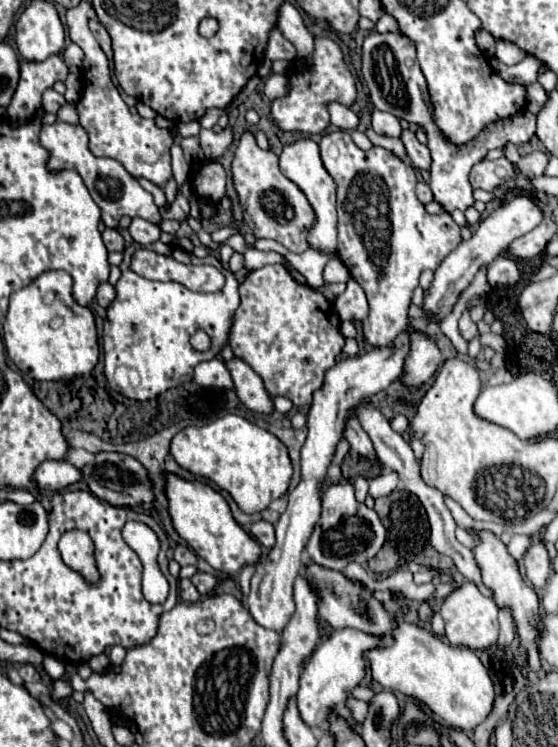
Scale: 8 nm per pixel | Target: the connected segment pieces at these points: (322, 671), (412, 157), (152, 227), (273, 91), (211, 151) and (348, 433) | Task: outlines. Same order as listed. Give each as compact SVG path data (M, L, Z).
M341 629L341 631L335 631L325 643L321 643L313 651L309 663L305 665L301 673L299 691L297 691L297 705L299 705L301 719L309 727L323 725L329 707L343 703L347 697L347 691L351 691L363 679L365 651L373 647L387 647L391 645L391 641L393 641L391 637L375 637L375 635L355 631L355 629Z
M403 129L401 141L403 141L405 149L407 149L407 159L411 161L411 165L417 167L417 169L429 169L429 165L431 165L429 147L423 145L423 143L419 143L417 137L415 137L415 133L411 129Z
M135 217L135 219L131 221L131 225L129 225L129 233L131 233L133 241L139 243L139 245L155 243L155 241L159 241L159 237L161 237L161 229L159 229L159 225L149 223L149 221L141 219L141 217Z
M273 73L267 81L265 81L265 95L269 99L279 99L281 95L285 95L285 91L289 91L289 79L285 79L279 73Z
M225 127L221 133L215 133L211 129L201 129L201 135L199 135L199 141L201 141L201 147L203 147L203 153L207 159L219 159L227 153L227 149L231 147L233 143L233 127Z
M349 419L349 427L345 427L345 435L343 437L349 441L349 445L351 445L353 451L357 451L363 457L375 459L373 443L371 443L369 435L363 431L363 427L359 425L357 419Z

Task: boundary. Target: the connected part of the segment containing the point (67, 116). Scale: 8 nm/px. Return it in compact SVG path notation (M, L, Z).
M65 104L57 112L57 120L71 124L79 124L79 117L76 111L76 107L73 104Z

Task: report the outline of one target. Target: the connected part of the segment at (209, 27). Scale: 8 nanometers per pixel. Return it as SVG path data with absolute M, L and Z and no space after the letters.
M204 18L200 24L198 31L204 37L212 37L219 29L219 24L216 19Z

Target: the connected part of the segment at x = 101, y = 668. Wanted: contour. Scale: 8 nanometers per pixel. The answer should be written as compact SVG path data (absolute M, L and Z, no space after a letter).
M101 653L101 655L93 655L87 661L87 665L93 669L93 673L105 673L111 667L111 661L109 661L109 657L105 653Z

